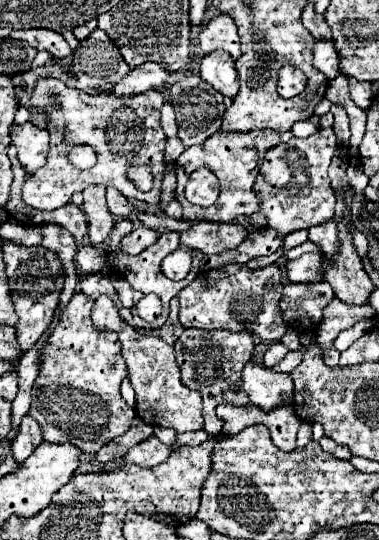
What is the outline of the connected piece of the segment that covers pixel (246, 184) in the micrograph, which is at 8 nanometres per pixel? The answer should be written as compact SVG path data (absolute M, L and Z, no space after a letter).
M218 130L216 134L212 134L200 146L186 148L180 154L176 165L184 168L188 174L196 166L206 166L208 170L212 170L220 180L222 200L218 200L216 204L212 204L208 208L190 204L188 200L180 200L180 204L184 208L182 218L186 222L200 222L200 220L232 222L240 214L254 214L258 210L258 198L256 198L252 186L254 186L254 180L256 180L256 174L260 170L260 164L264 160L266 150L276 146L276 144L280 144L280 132L274 132L274 130L254 130L254 132L224 132L224 130Z

